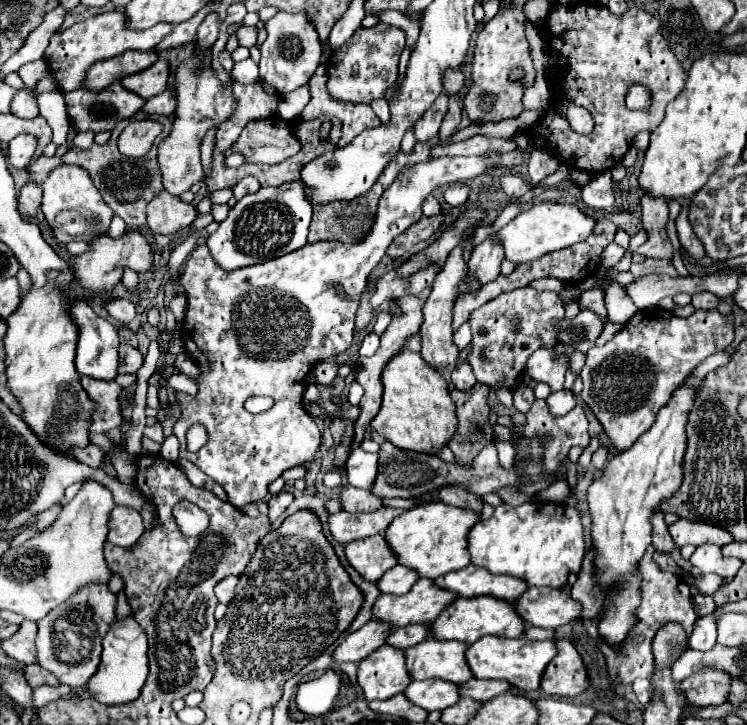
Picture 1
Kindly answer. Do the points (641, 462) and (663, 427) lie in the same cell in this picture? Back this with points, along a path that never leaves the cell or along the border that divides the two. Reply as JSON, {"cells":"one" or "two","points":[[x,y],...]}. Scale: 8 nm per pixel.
{"cells":"one","points":[[651,443]]}

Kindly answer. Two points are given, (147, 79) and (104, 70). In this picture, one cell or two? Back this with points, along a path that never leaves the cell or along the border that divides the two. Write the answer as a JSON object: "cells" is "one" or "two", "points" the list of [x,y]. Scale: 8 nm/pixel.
{"cells":"two","points":[[121,81],[124,79],[124,76],[146,70],[146,68],[155,64],[159,58]]}

